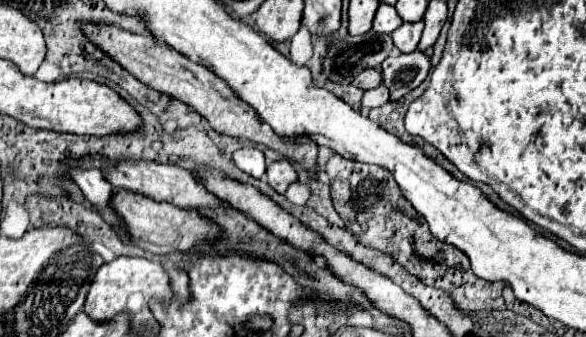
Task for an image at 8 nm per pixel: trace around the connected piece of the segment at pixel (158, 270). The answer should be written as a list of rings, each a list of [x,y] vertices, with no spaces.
[[[119,256],[113,262],[103,264],[97,274],[95,280],[89,288],[87,294],[87,302],[85,302],[85,312],[93,318],[93,320],[109,320],[119,312],[127,312],[127,298],[131,294],[141,294],[145,300],[149,298],[161,298],[163,302],[169,302],[173,296],[167,272],[163,270],[161,262],[157,260],[145,260],[145,258],[129,258],[129,256]]]

